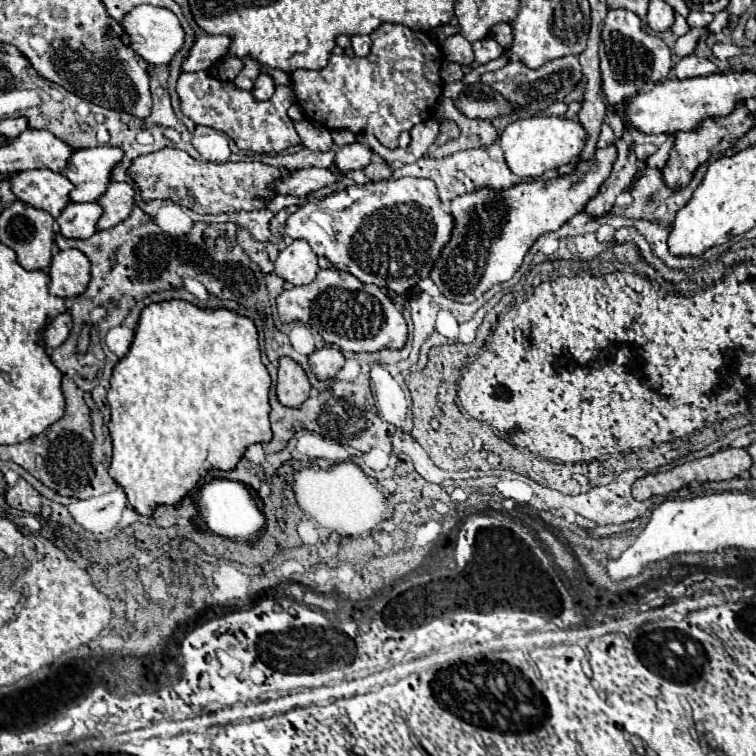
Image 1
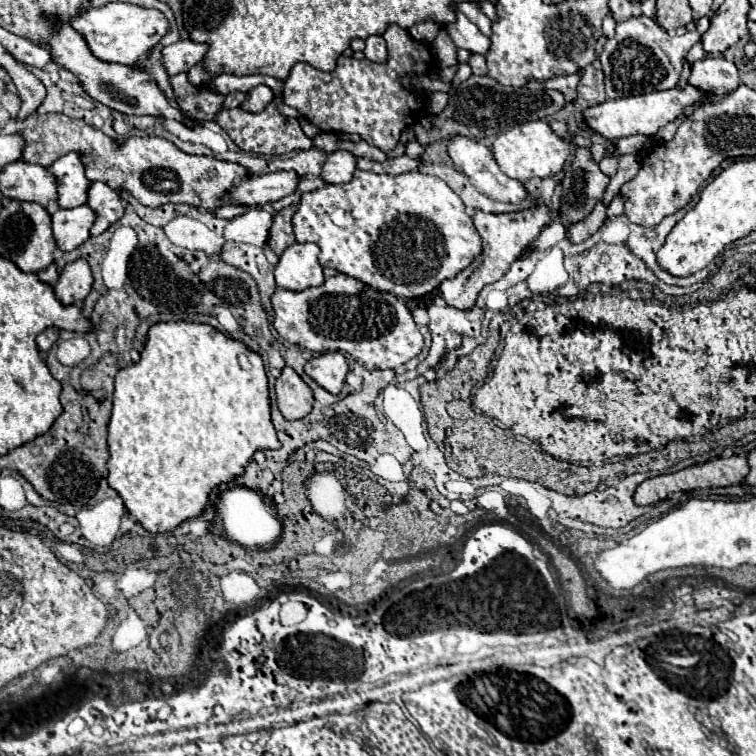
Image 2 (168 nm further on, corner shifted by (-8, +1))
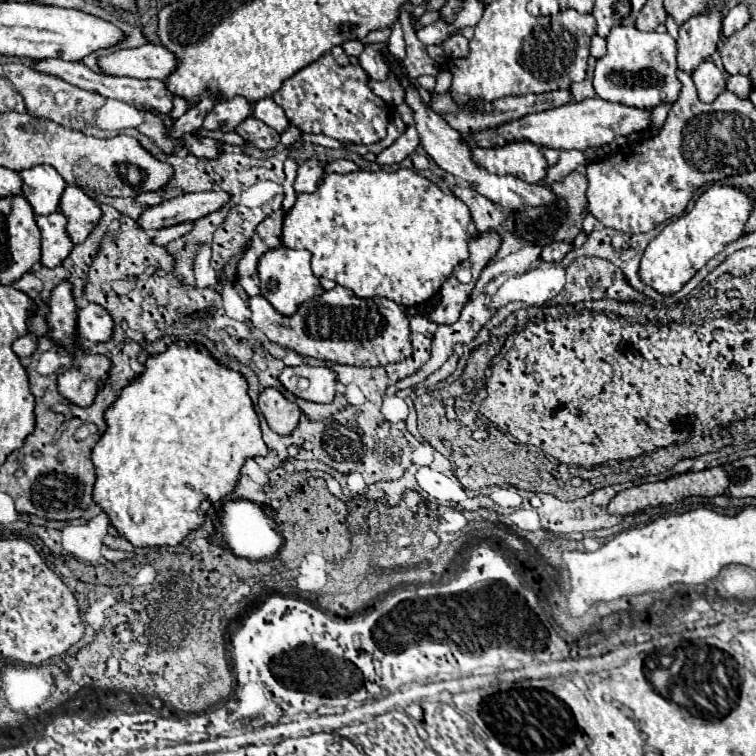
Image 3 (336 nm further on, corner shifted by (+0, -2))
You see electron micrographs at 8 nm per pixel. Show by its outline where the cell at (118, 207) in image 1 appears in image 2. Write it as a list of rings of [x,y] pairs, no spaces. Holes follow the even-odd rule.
[[[92,183],[88,189],[88,205],[96,211],[96,223],[92,225],[90,233],[100,235],[104,233],[110,225],[122,219],[124,215],[124,203],[120,199],[120,191],[112,189],[104,183]]]

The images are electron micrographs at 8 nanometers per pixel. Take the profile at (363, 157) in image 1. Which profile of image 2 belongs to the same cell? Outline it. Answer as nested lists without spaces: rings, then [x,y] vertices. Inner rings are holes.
[[[334,151],[328,155],[324,167],[322,167],[322,177],[328,183],[348,183],[354,177],[356,171],[356,155],[350,151]]]

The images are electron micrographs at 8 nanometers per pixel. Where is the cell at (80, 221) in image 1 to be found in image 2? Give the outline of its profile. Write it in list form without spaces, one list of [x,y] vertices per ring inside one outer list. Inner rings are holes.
[[[88,205],[74,209],[58,209],[52,215],[54,239],[64,251],[72,251],[90,237],[90,229],[96,221],[96,211]]]

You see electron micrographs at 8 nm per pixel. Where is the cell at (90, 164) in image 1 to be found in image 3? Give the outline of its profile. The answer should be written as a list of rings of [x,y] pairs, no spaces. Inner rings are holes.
[[[36,166],[18,174],[22,178],[22,196],[30,202],[34,214],[46,216],[58,210],[66,182],[52,166]]]

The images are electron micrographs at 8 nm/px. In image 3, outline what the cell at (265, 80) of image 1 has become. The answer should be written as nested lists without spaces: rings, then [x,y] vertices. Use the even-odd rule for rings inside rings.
[[[236,96],[226,102],[216,102],[212,112],[206,114],[202,128],[206,130],[220,130],[220,132],[234,132],[234,128],[252,114],[252,104],[242,96]]]

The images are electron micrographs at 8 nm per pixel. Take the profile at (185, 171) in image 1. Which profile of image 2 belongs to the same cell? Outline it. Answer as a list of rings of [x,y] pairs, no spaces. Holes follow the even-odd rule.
[[[34,113],[24,119],[22,125],[24,127],[20,135],[26,139],[24,161],[48,167],[58,157],[76,151],[84,159],[86,177],[90,181],[108,183],[112,189],[128,189],[142,205],[152,209],[166,203],[186,203],[214,211],[226,205],[224,195],[228,195],[240,181],[250,177],[248,173],[244,173],[244,169],[240,169],[240,165],[232,165],[216,157],[188,155],[180,151],[172,141],[162,137],[130,137],[122,145],[116,145],[110,137],[106,137],[92,125],[58,113]]]

